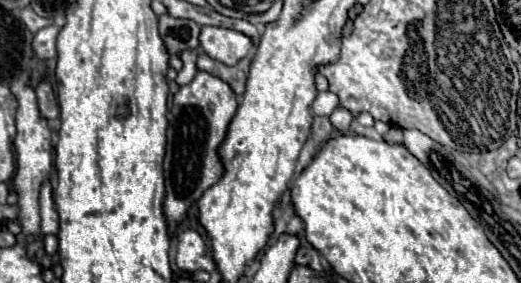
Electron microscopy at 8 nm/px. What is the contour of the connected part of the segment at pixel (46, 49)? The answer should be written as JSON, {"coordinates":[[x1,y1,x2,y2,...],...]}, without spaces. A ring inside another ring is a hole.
{"coordinates":[[48,26,42,28,34,40,32,40,32,50,36,54,36,58,40,60,50,60,56,58,56,36,58,36,58,26]]}

